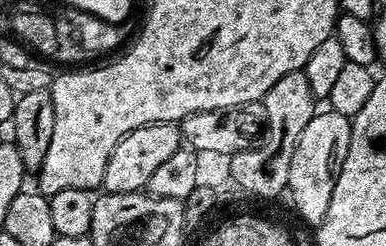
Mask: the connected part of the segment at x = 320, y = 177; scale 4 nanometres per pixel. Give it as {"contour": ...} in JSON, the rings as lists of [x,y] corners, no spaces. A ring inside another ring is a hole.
{"contour":[[[318,110],[308,126],[300,130],[300,138],[296,138],[296,146],[292,150],[288,166],[286,192],[294,203],[299,218],[310,226],[318,225],[324,214],[328,214],[328,202],[332,202],[332,190],[348,154],[348,142],[352,138],[351,123],[351,117],[339,112]]]}

